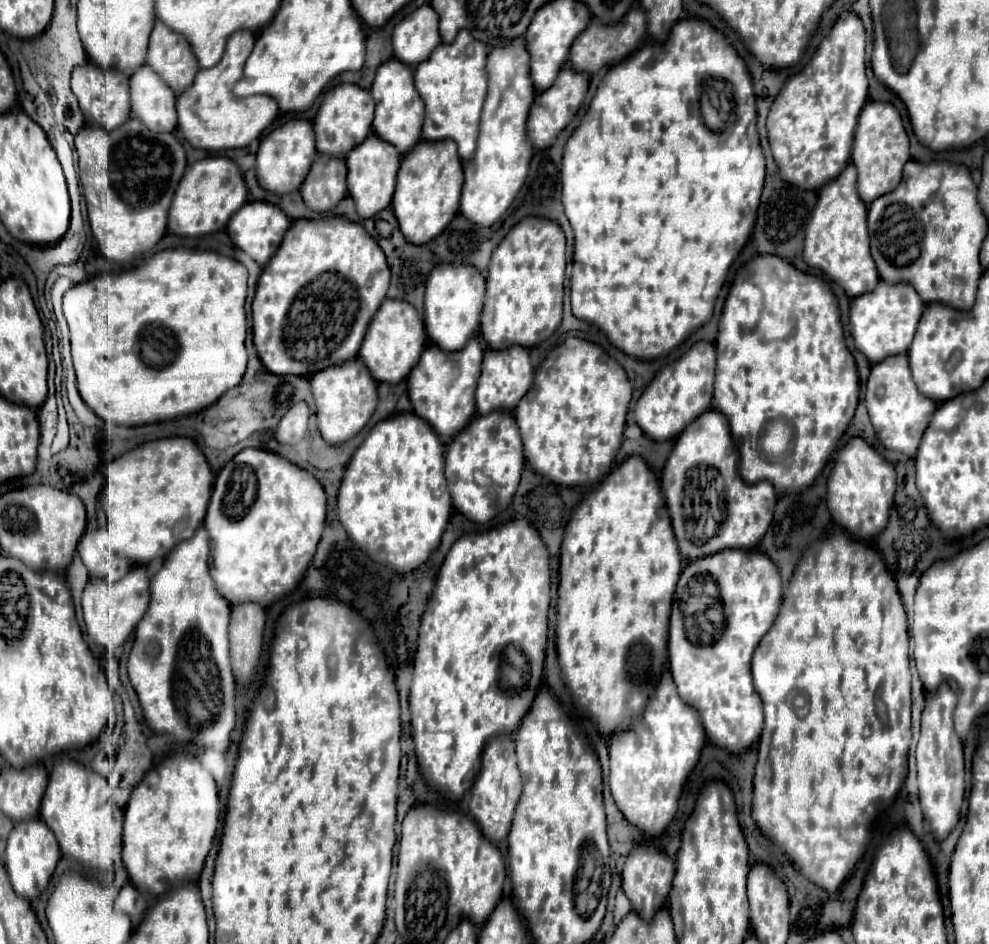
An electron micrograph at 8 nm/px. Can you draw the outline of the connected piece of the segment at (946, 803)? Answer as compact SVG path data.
M947 683L939 685L937 691L927 693L925 709L921 713L921 735L915 751L917 759L917 779L919 779L919 801L929 823L933 835L941 841L955 827L963 803L965 793L965 761L963 761L963 743L953 729L953 711L957 705L957 697L947 687Z

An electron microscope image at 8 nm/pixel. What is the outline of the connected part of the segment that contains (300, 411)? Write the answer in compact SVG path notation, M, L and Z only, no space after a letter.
M303 401L291 405L275 431L277 441L287 445L297 445L307 433L307 423L309 423L309 405Z

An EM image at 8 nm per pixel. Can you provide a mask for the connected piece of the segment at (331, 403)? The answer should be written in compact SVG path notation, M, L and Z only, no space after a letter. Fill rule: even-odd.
M357 357L347 363L337 363L335 367L327 367L327 371L317 371L311 375L309 383L315 397L319 431L327 443L343 443L355 437L377 407L377 381Z

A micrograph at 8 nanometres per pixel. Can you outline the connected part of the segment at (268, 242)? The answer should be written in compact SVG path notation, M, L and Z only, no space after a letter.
M249 201L231 217L227 231L229 231L231 241L239 249L243 249L247 255L251 255L259 265L265 265L273 257L273 253L279 249L289 223L291 223L291 219L279 207L265 203L265 201Z

